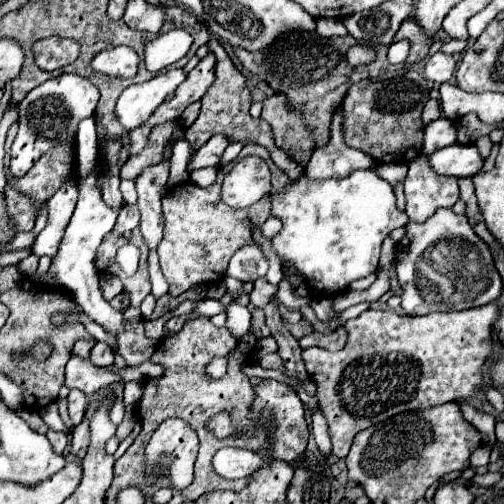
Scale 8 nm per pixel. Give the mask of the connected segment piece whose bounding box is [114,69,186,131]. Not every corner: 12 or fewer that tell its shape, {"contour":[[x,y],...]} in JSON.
{"contour":[[182,69],[130,85],[116,101],[118,123],[132,131],[186,79]]}

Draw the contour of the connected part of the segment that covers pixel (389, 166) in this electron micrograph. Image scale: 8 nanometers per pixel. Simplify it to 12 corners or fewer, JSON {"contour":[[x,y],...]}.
{"contour":[[380,163],[374,171],[390,185],[404,181],[406,163]]}

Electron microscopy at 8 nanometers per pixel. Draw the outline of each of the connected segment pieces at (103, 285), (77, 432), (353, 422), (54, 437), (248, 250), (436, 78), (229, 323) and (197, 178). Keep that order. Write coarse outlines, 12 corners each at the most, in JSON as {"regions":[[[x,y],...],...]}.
{"regions":[[[112,275],[100,277],[100,289],[106,301],[122,293],[122,283]],[[90,421],[74,427],[72,455],[82,459],[90,443]],[[498,305],[368,309],[304,349],[332,455],[480,391]],[[48,429],[46,437],[56,453],[66,447],[64,431]],[[256,245],[232,255],[226,275],[240,281],[264,277],[268,263]],[[438,51],[428,59],[424,77],[446,83],[456,71],[454,57]],[[232,301],[226,307],[226,329],[236,339],[250,329],[250,311]],[[198,169],[190,179],[200,185],[212,185],[216,169]]]}

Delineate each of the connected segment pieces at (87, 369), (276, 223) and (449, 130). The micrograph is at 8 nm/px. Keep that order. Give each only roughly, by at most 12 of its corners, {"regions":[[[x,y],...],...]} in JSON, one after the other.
{"regions":[[[72,355],[66,385],[94,395],[122,381],[110,367],[96,367]],[[270,216],[261,226],[263,235],[273,237],[282,228],[282,222]],[[440,117],[424,127],[424,155],[456,143],[456,125]]]}

